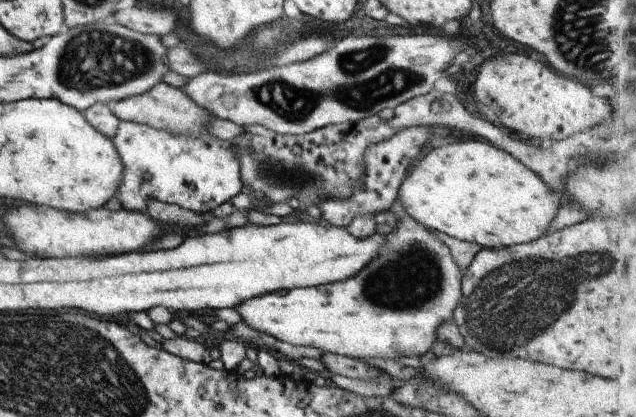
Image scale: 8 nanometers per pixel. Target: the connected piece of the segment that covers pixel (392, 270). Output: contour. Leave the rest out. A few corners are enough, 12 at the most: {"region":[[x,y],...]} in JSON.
{"region":[[403,211],[353,277],[236,303],[253,331],[419,358],[463,270]]}

